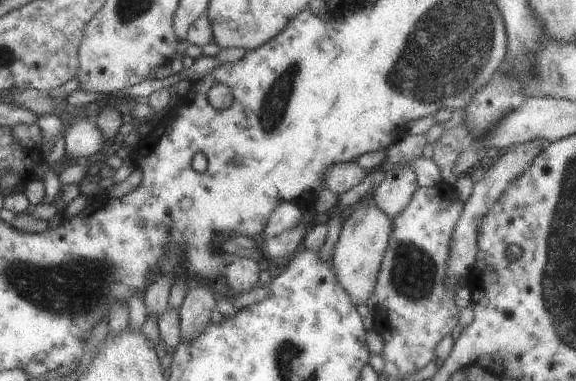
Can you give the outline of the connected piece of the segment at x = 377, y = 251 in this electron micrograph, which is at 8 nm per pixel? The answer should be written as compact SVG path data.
M372 201L368 205L356 207L341 224L329 262L331 263L335 282L345 291L348 299L355 306L359 303L364 304L366 299L373 295L379 263L390 230L391 219L383 211L380 211Z

